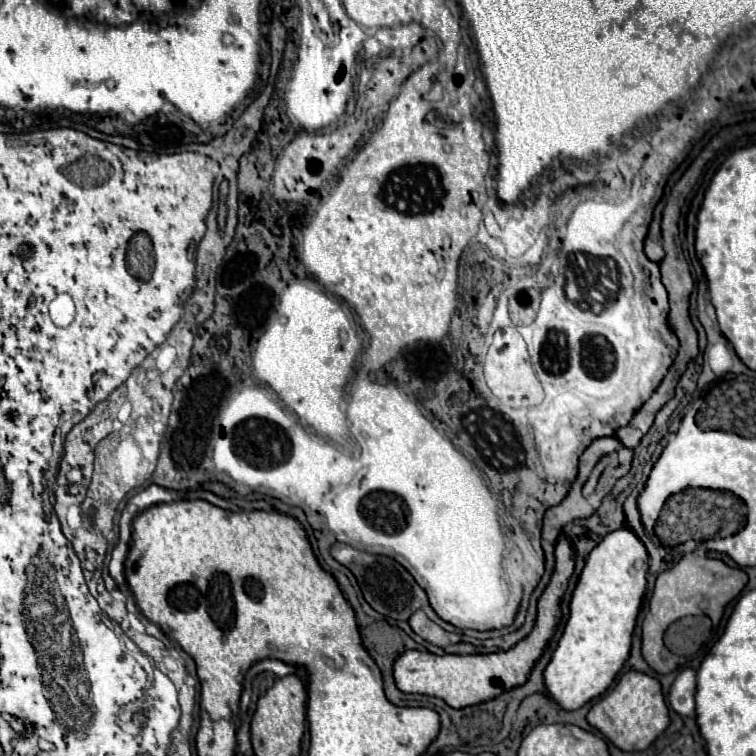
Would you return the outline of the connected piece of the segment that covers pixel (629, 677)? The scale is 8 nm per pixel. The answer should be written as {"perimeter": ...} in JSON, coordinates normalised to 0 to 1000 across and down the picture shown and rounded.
{"perimeter":[[[843,886],[827,889],[816,907],[806,913],[790,931],[784,931],[776,952],[821,992],[853,992],[888,955],[885,934],[874,915],[874,902]]]}

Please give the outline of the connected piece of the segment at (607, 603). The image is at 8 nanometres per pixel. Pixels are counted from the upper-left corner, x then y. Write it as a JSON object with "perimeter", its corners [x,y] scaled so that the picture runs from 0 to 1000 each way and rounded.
{"perimeter":[[[832,698],[803,706],[776,735],[755,791],[755,812],[739,854],[721,884],[721,907],[747,939],[763,939],[792,923],[835,865],[837,831],[856,778],[858,733]]]}

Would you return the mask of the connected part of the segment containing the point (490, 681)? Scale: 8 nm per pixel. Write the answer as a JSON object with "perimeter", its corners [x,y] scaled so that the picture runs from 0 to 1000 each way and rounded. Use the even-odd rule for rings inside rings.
{"perimeter":[[[747,709],[739,712],[737,728],[734,728],[734,757],[729,762],[726,775],[721,778],[718,788],[713,791],[713,812],[705,836],[692,844],[687,852],[681,852],[671,862],[655,862],[655,865],[626,865],[626,868],[602,868],[602,865],[586,865],[575,868],[570,862],[554,862],[554,860],[538,860],[533,862],[522,878],[520,878],[520,897],[522,905],[530,915],[544,915],[544,918],[562,918],[562,921],[575,921],[589,926],[597,937],[615,937],[626,934],[634,929],[644,929],[649,923],[663,921],[665,915],[684,910],[697,902],[708,876],[716,870],[724,849],[729,847],[737,823],[742,820],[742,802],[739,794],[745,783],[750,780],[753,765],[758,759],[758,730],[753,725],[753,717]]]}

